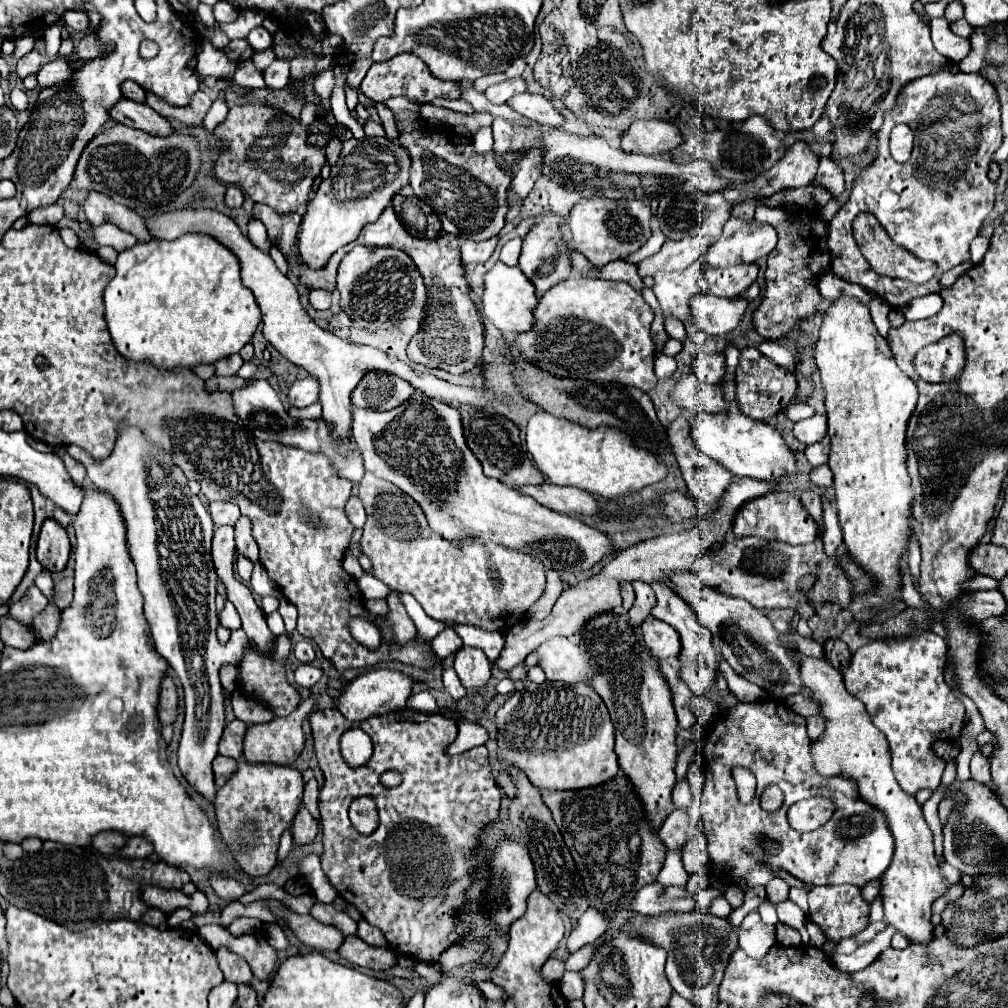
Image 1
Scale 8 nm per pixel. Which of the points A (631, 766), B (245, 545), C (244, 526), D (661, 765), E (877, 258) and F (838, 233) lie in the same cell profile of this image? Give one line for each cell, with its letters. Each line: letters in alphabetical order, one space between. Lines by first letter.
A D
B C
E
F

